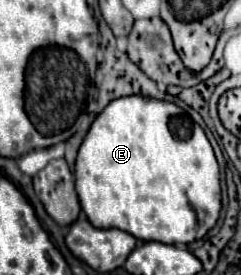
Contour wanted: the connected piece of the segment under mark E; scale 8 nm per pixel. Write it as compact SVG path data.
M135 95L121 97L119 101L111 101L111 105L107 105L97 115L97 119L93 121L87 137L83 139L83 143L79 147L77 163L75 163L75 189L77 189L77 195L79 195L79 203L81 203L83 213L87 215L87 219L95 227L99 227L99 229L117 227L117 229L123 229L123 231L131 233L135 239L141 239L141 241L159 241L159 243L167 243L167 245L179 245L179 243L187 245L187 243L193 243L197 237L201 239L217 223L219 211L221 211L221 185L219 185L219 165L217 165L215 153L213 153L213 147L211 147L205 131L197 123L193 123L193 129L181 129L183 133L177 133L177 129L173 131L171 129L171 119L175 119L179 115L183 115L183 109L179 109L173 103L135 97Z

